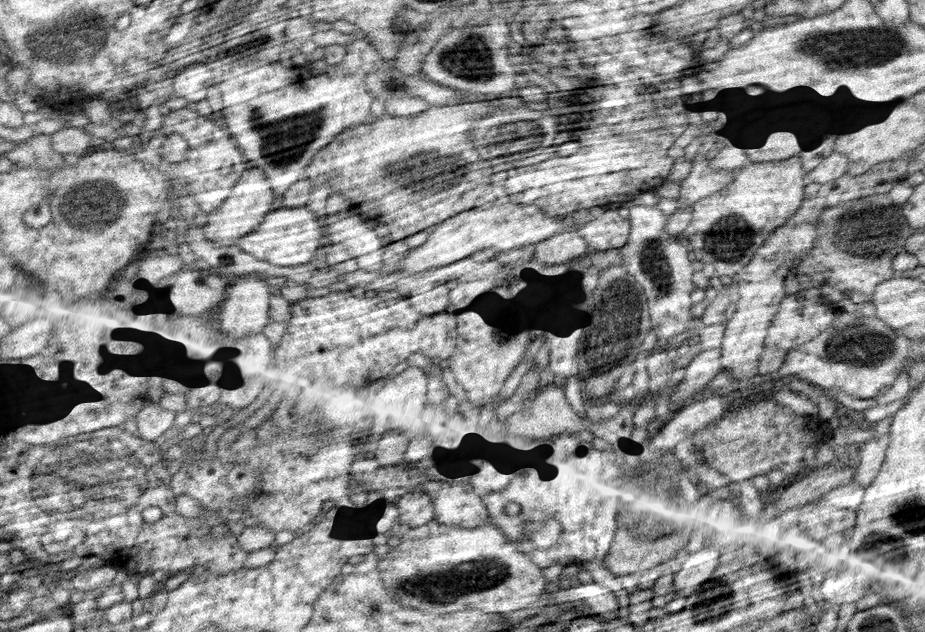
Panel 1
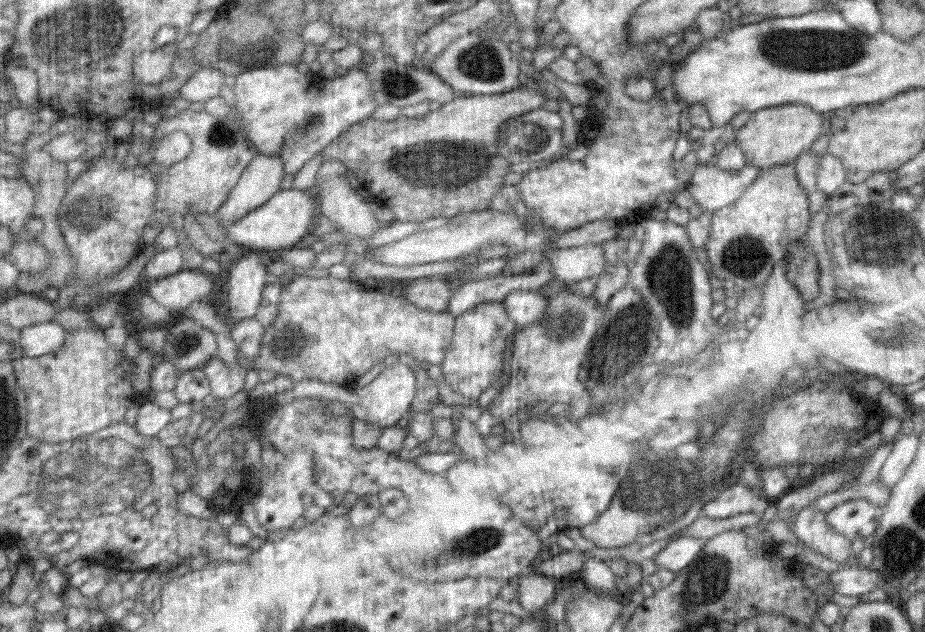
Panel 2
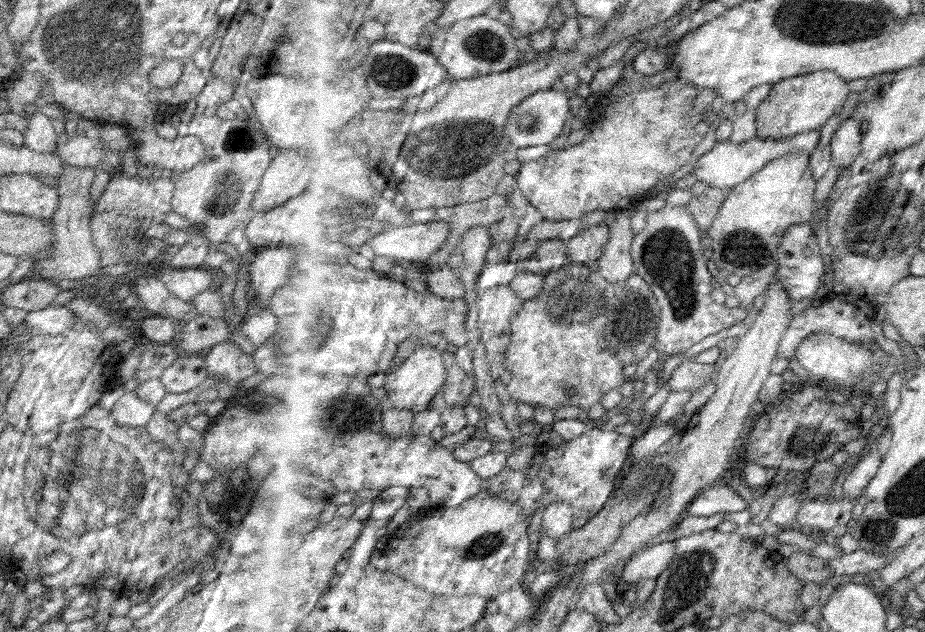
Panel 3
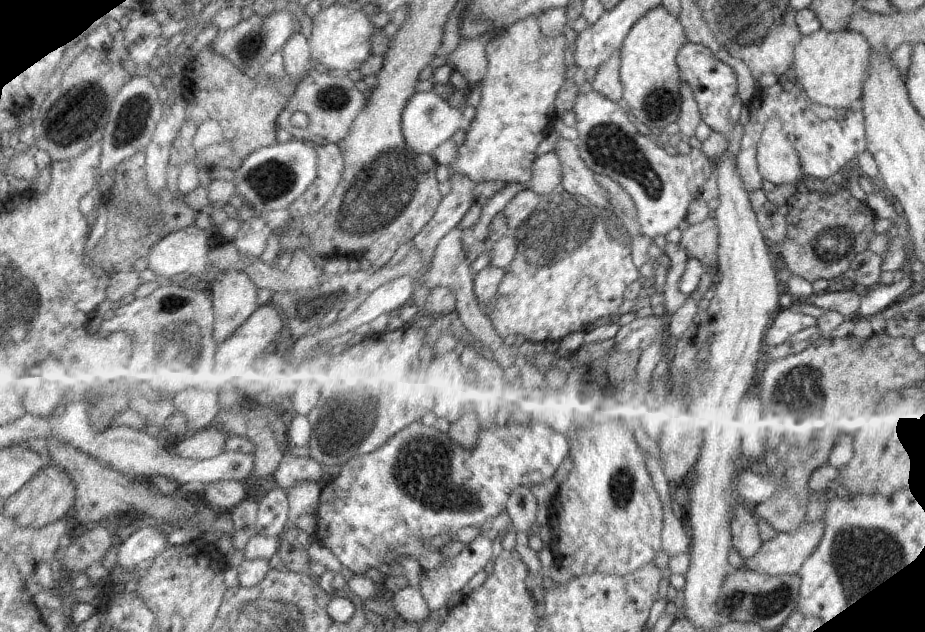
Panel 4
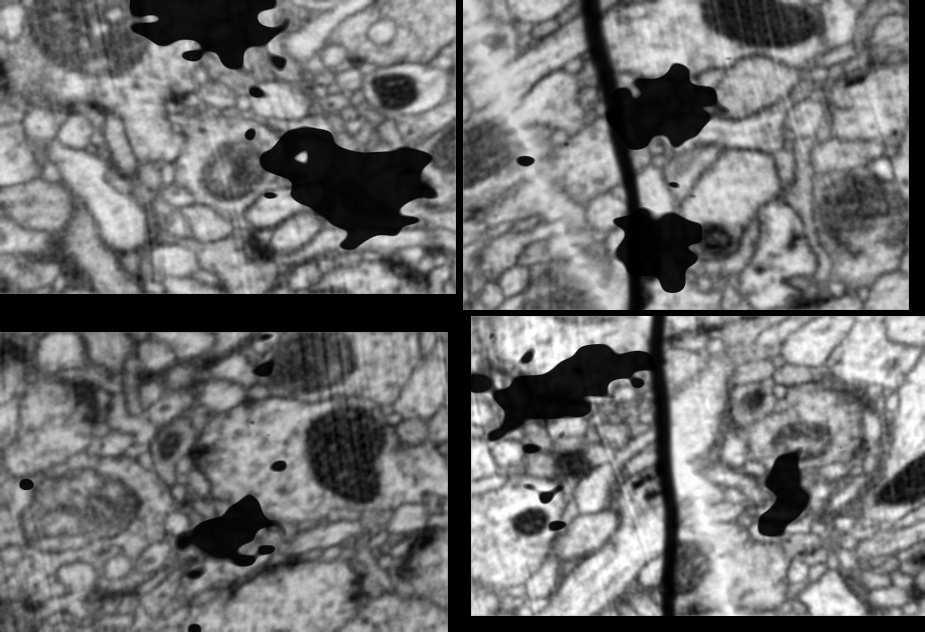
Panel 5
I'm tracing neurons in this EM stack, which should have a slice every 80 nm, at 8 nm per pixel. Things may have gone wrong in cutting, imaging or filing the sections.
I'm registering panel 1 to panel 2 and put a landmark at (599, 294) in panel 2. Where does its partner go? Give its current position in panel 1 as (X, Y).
(593, 269)

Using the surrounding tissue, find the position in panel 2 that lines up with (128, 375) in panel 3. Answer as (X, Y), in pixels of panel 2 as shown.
(143, 390)

